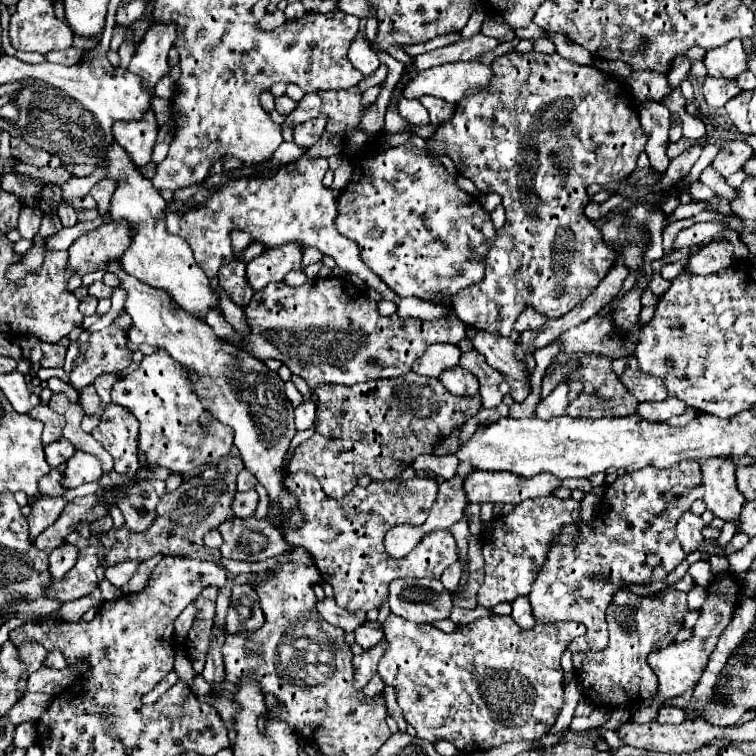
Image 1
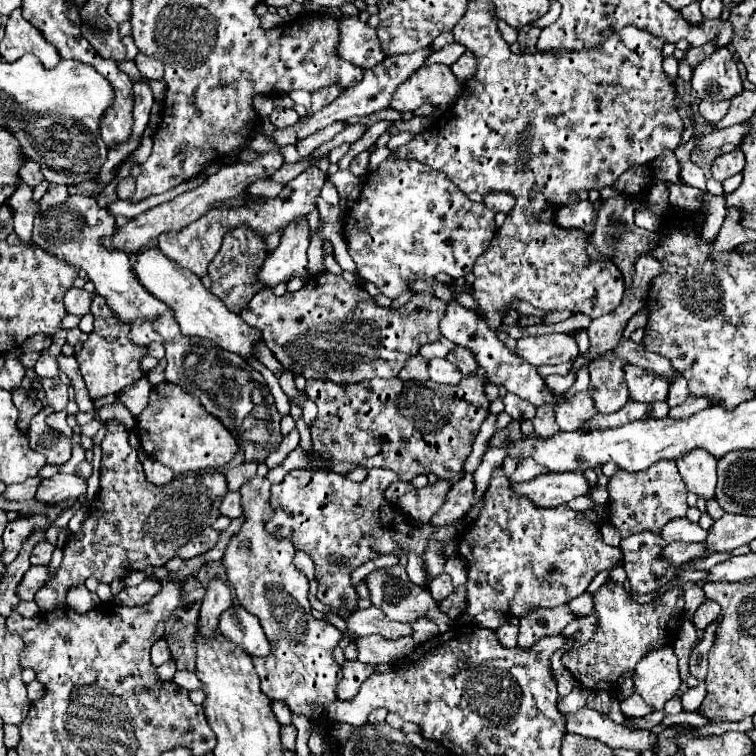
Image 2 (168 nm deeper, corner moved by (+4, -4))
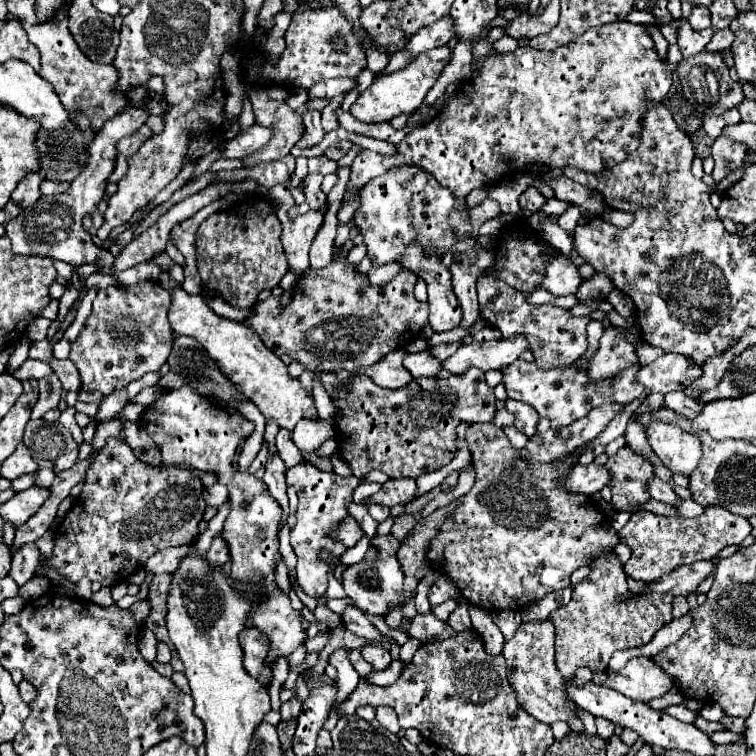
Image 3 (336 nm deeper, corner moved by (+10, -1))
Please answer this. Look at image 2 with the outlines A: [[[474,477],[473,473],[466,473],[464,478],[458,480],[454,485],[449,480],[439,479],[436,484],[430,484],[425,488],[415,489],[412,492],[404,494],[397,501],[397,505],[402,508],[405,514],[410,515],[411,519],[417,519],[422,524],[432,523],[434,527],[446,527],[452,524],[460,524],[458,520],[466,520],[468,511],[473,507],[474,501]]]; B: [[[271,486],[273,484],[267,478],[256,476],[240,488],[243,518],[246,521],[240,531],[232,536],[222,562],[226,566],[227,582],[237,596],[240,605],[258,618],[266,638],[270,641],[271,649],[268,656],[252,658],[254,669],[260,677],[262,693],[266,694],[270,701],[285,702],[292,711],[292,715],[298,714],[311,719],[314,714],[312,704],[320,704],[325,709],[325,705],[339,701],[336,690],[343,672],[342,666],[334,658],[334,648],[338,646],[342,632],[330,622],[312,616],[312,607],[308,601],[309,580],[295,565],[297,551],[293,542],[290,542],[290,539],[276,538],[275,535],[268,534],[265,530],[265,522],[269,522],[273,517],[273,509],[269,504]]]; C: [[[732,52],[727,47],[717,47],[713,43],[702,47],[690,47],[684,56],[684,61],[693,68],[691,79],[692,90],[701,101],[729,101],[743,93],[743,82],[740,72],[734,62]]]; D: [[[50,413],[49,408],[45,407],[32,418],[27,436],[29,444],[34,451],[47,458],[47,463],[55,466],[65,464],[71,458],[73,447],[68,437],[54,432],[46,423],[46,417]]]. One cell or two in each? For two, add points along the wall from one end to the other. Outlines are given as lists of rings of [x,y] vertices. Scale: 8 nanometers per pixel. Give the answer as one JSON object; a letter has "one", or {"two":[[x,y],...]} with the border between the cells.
{"A":{"two":[[453,485],[447,492],[445,501],[430,520],[431,522]]},"B":"one","C":{"two":[[717,48],[705,58],[693,68]]},"D":"one"}

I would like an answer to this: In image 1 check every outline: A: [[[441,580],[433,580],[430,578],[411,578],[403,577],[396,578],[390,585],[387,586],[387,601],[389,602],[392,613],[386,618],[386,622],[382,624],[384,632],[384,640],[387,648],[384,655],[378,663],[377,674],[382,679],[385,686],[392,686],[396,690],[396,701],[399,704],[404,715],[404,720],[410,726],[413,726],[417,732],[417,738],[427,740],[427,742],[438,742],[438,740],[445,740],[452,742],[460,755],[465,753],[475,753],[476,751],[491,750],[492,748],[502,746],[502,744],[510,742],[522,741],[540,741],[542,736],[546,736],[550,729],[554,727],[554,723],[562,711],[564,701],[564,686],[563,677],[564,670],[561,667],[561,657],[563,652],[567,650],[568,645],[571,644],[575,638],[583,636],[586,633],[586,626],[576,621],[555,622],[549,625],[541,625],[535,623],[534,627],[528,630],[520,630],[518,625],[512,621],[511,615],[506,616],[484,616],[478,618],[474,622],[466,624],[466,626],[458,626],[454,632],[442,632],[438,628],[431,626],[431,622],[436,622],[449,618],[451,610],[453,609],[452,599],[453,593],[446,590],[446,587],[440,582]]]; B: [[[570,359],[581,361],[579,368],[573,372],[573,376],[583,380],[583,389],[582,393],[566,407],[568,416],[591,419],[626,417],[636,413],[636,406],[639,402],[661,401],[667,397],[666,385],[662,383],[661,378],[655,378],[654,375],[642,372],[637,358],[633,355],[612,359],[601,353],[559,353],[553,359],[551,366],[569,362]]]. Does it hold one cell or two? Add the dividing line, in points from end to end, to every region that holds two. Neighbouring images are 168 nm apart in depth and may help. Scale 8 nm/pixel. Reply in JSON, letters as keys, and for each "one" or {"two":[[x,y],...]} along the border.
{"A":{"two":[[392,613],[411,621],[430,624]]},"B":{"two":[[613,359],[611,361],[613,372],[639,401]]}}

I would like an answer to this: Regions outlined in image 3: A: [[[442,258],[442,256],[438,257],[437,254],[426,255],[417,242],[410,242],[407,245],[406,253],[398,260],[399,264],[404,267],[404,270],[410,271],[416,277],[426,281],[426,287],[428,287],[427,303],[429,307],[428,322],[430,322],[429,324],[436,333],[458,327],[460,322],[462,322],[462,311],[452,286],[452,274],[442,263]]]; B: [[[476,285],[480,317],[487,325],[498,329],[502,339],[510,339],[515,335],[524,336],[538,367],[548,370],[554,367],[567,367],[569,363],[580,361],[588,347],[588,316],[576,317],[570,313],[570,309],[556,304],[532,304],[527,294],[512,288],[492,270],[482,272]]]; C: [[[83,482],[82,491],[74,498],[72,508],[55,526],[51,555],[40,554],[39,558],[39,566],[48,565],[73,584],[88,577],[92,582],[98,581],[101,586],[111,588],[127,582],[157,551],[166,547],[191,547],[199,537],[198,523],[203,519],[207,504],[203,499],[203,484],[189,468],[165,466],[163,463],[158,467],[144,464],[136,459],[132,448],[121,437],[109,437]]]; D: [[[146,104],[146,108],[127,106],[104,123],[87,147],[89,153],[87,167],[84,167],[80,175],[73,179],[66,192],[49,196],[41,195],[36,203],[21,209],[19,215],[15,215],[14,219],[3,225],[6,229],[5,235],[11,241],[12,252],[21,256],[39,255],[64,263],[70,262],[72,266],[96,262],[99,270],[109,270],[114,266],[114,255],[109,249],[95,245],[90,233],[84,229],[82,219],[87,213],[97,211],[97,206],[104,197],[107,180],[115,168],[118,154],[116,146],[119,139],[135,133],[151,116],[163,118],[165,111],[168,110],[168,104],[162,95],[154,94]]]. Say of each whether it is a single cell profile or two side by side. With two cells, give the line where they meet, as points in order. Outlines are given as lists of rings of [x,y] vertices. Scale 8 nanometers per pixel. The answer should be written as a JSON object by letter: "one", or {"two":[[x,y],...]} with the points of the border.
{"A":"one","B":"one","C":"one","D":"one"}

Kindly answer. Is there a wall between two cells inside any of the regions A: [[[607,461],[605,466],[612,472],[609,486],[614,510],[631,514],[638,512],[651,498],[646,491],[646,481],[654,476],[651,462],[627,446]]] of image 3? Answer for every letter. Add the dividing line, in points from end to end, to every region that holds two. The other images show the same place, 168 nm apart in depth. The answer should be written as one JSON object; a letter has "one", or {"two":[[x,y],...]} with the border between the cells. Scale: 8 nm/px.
{"A":"one"}

